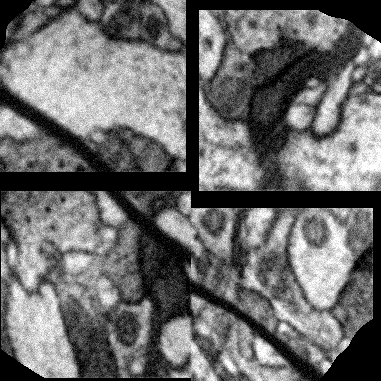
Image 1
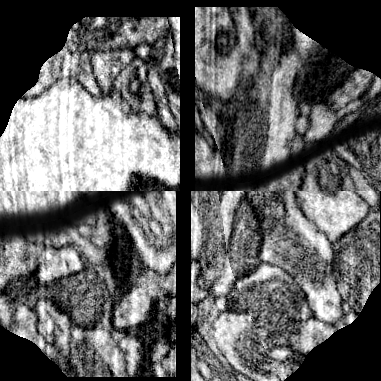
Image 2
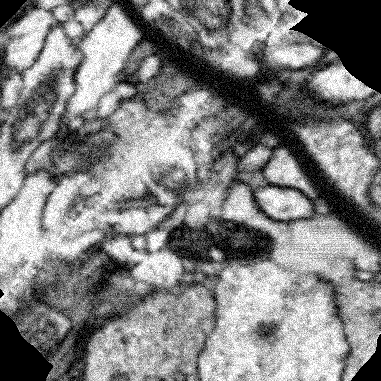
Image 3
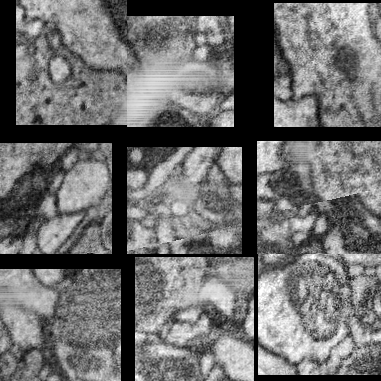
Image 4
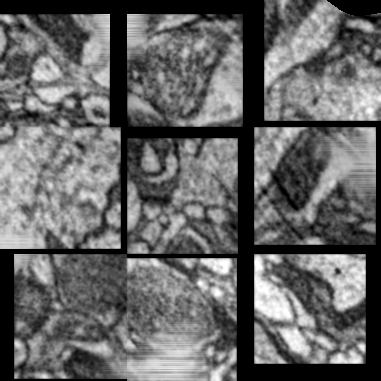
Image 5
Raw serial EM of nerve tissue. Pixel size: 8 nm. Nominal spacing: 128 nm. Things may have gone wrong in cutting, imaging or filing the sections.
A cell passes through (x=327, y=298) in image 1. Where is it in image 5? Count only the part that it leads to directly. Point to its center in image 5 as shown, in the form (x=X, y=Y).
(x=205, y=74)

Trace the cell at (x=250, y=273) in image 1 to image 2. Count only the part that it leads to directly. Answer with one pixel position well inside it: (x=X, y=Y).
(x=291, y=241)

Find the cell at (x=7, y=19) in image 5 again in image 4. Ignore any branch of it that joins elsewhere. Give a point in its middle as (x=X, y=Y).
(x=158, y=176)

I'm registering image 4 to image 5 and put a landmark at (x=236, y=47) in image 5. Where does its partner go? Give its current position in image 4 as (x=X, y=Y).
(x=275, y=286)

